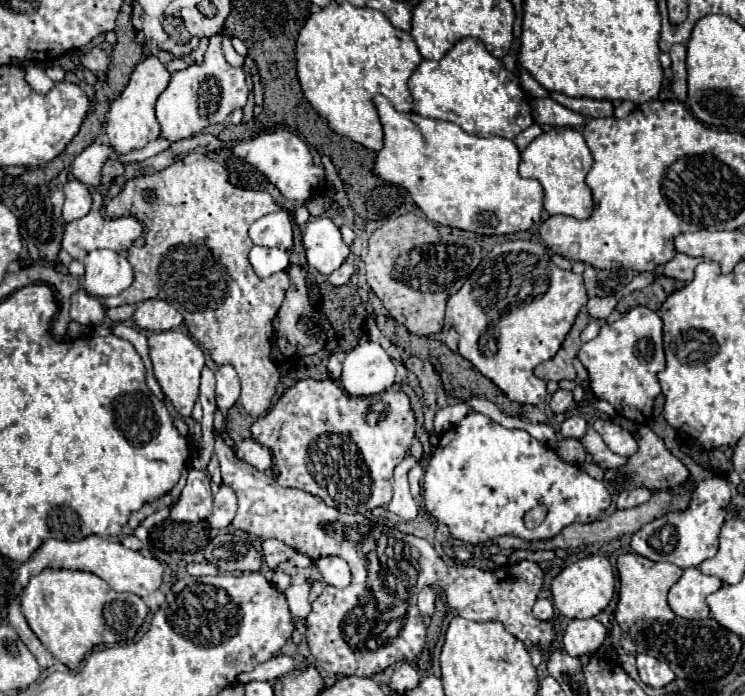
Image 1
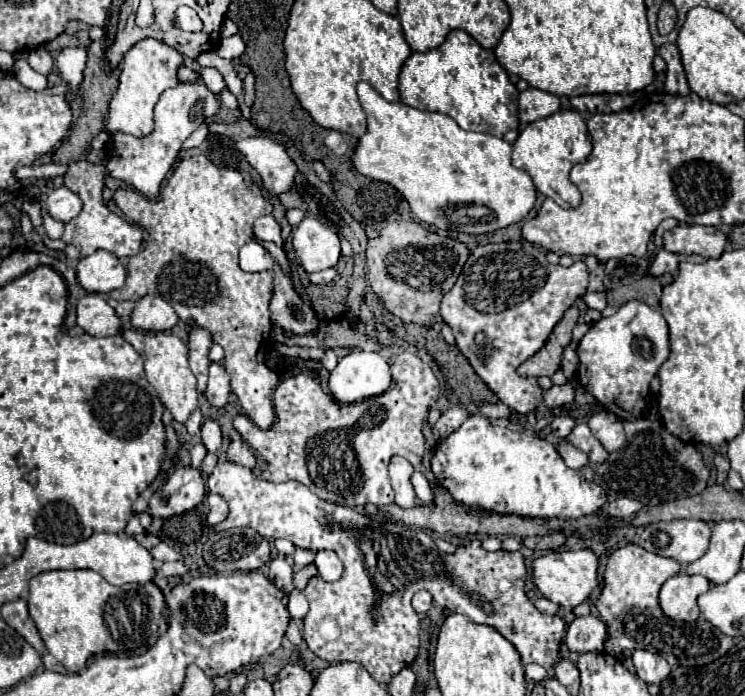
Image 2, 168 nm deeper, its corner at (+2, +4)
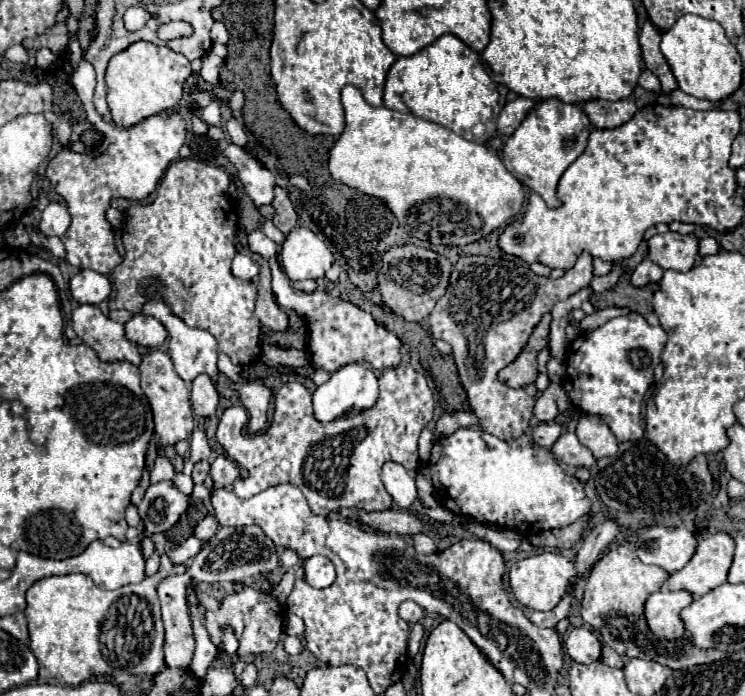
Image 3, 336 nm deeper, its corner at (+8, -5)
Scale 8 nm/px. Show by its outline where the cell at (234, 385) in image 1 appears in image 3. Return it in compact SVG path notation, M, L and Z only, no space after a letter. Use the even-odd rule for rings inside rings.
M198 375L192 381L190 401L192 401L194 415L198 415L198 417L214 415L214 411L218 407L218 391L208 375Z

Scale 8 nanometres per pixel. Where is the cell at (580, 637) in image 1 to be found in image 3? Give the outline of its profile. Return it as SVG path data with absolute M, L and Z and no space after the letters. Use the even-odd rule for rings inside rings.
M586 627L572 629L568 633L568 639L564 639L564 645L566 645L566 653L576 663L586 663L588 665L592 661L598 661L598 657L600 657L598 637Z

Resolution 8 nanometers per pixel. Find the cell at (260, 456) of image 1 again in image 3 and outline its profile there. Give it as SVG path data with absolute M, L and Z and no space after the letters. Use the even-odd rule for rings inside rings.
M218 455L210 465L210 477L214 481L214 487L230 487L238 479L238 475L240 475L238 463L226 455Z

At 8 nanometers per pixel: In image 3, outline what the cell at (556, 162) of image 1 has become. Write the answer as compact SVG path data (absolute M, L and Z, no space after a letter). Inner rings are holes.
M558 99L540 101L522 121L516 133L504 143L502 161L506 169L530 191L538 193L548 207L560 207L560 199L556 197L558 181L570 163L574 163L576 157L586 149L590 129L590 121L582 113L580 105L568 105Z

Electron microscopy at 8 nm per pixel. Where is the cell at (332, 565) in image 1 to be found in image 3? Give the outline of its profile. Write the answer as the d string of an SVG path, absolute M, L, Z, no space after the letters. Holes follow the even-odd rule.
M310 557L304 561L304 579L316 587L316 589L326 589L334 583L334 565L328 557Z

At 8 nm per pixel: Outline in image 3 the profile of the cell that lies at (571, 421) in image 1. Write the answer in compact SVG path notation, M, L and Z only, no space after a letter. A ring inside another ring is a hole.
M552 421L552 423L540 423L540 425L532 431L534 441L536 441L540 447L546 447L546 449L550 449L560 435L562 435L562 427L560 427L558 423L554 423L554 421Z

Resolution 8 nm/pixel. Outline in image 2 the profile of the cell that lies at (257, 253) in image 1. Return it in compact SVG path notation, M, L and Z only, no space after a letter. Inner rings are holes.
M248 242L240 248L240 268L244 272L262 272L272 270L274 258L266 248L262 248L256 242Z

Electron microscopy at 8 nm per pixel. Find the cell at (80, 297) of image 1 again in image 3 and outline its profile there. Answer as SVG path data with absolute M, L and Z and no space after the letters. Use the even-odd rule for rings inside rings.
M80 305L72 313L72 327L76 335L90 345L102 361L130 361L140 363L140 351L128 341L124 325L106 317L96 305Z

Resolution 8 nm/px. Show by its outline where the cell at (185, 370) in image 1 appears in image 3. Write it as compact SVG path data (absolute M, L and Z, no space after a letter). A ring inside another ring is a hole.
M160 349L146 353L140 363L140 375L142 375L142 391L148 397L152 413L154 413L154 425L156 425L154 431L160 439L160 445L166 447L166 445L174 445L182 439L190 439L192 427L194 427L190 389L176 373L170 355Z

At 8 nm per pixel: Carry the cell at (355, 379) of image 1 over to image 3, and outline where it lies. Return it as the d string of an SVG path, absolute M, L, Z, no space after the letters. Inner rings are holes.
M350 363L340 367L330 375L326 383L322 383L312 397L314 403L314 415L318 421L334 421L336 417L342 417L350 411L360 411L360 409L370 409L378 399L378 377L376 373L360 363Z

